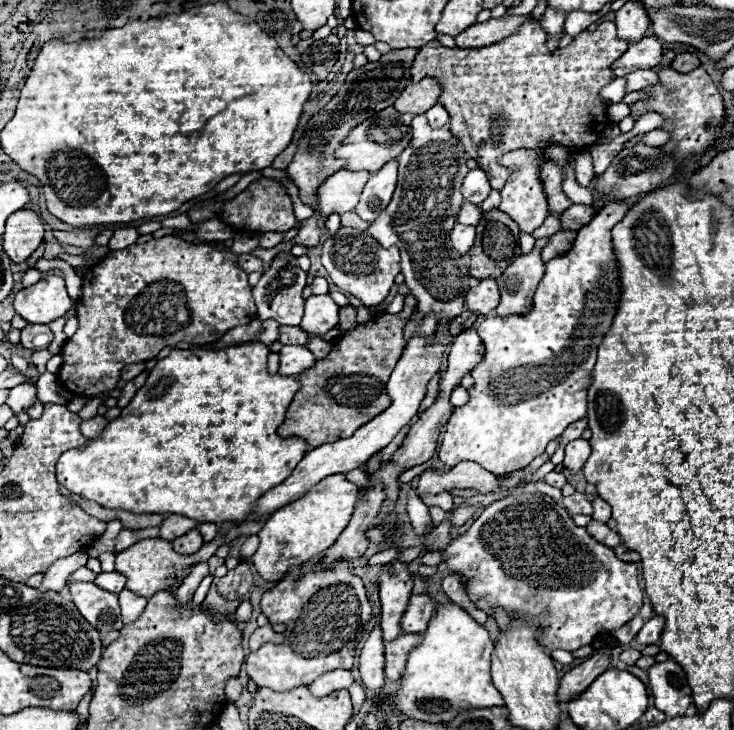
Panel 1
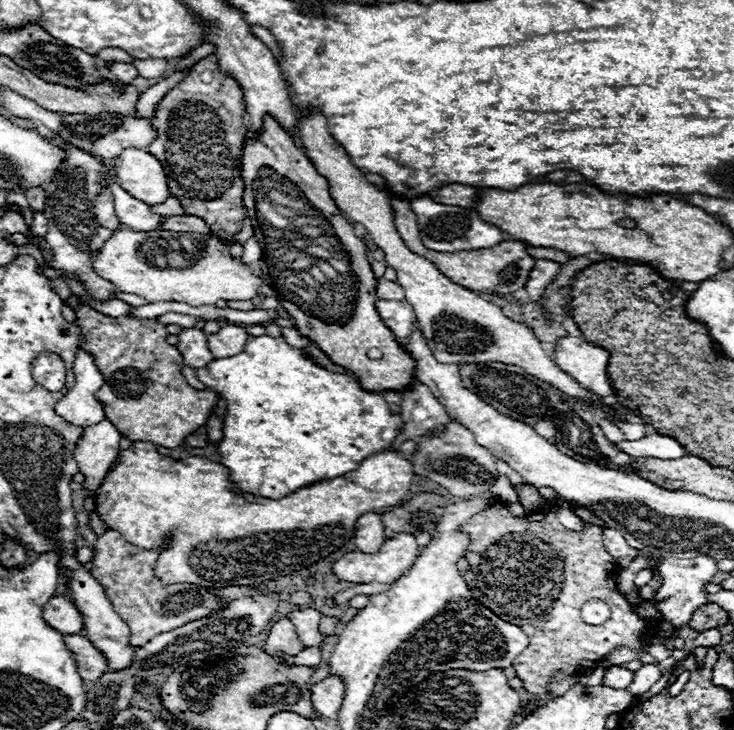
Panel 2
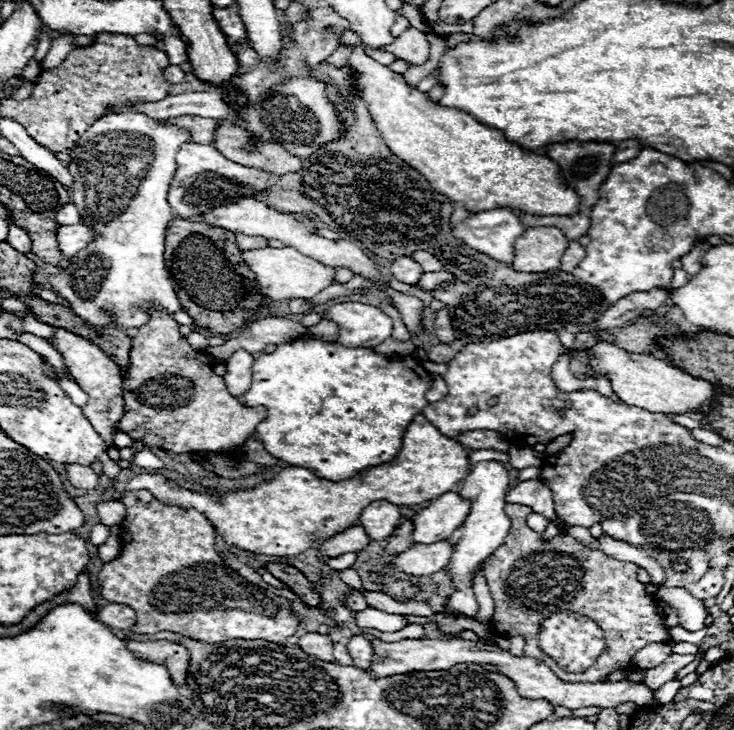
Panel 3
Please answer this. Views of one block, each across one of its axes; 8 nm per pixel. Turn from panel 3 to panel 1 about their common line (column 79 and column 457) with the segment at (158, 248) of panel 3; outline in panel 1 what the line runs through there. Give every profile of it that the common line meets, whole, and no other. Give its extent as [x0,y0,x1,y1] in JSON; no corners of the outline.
[366,114,470,320]

